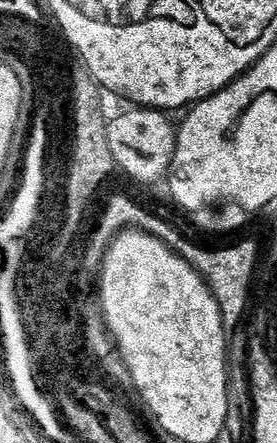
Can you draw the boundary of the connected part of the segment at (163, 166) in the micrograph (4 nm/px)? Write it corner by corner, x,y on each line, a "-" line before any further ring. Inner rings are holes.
133,106
130,112
117,116
108,121
108,135
110,150
116,160
116,167
125,171
133,180
141,184
153,184
156,180
164,181
167,173
173,168
173,155
177,150
178,125
173,125
173,120
168,111
159,108
146,108
144,106

